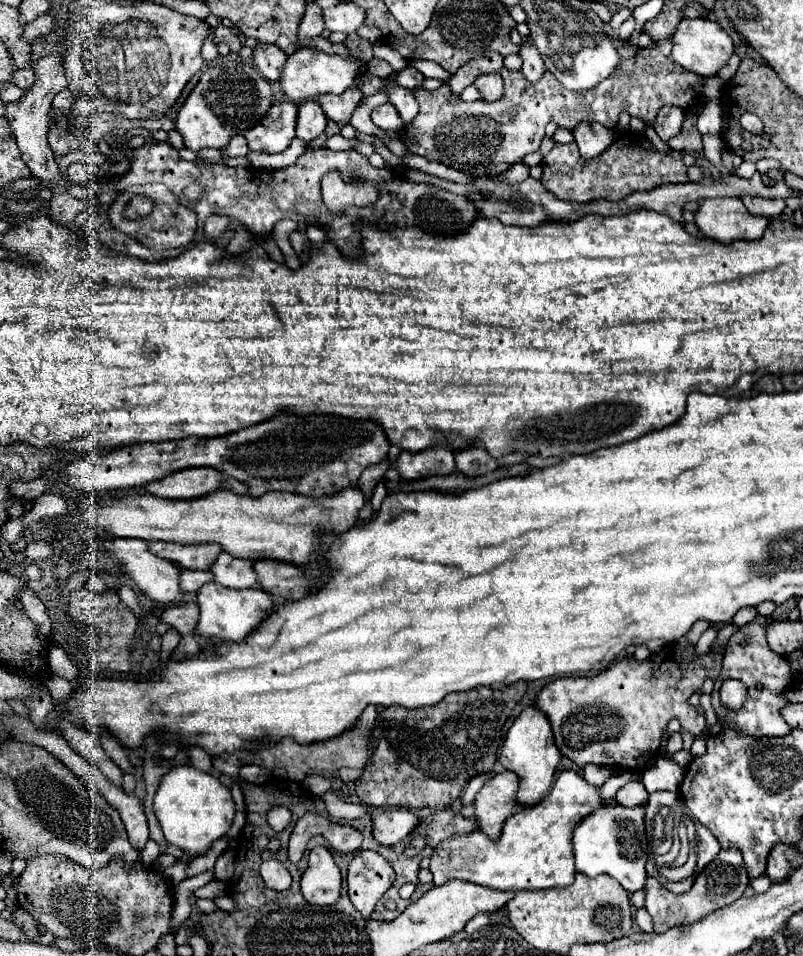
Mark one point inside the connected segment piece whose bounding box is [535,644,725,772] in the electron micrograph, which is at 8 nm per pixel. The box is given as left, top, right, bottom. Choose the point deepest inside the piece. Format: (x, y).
(616, 718)

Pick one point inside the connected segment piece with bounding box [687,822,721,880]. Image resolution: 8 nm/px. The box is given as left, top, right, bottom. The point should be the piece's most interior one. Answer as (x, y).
(706, 846)

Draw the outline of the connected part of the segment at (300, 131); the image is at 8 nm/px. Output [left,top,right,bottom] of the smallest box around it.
[297,100,327,142]

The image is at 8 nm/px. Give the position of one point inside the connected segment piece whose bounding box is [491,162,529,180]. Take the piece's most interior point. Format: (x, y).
(520, 171)

